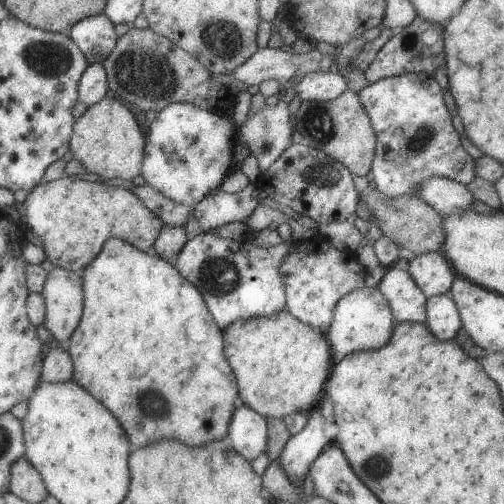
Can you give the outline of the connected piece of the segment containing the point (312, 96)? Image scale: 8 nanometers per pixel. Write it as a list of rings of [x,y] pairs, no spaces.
[[[310,72],[296,84],[296,95],[303,102],[335,100],[347,90],[348,80],[341,73]]]

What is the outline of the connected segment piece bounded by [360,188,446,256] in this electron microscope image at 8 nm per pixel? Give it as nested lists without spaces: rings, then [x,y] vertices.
[[[374,188],[368,193],[363,193],[362,202],[368,206],[376,222],[371,225],[378,226],[382,230],[384,237],[398,244],[403,254],[412,256],[416,254],[425,254],[432,252],[443,253],[444,240],[444,217],[438,214],[426,200],[420,196],[400,196],[392,200],[382,200],[382,194]]]

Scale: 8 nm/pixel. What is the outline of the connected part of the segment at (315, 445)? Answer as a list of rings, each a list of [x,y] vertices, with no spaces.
[[[320,406],[312,408],[307,415],[306,427],[298,434],[291,436],[279,458],[280,466],[286,472],[288,480],[298,489],[303,486],[303,481],[309,474],[314,460],[331,446],[324,434],[326,420],[321,413]]]

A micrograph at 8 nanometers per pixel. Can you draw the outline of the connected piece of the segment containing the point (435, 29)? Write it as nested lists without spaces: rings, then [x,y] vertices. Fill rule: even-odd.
[[[417,17],[409,26],[395,30],[395,36],[378,50],[376,58],[363,74],[367,83],[407,73],[425,73],[434,77],[437,70],[446,61],[444,48],[444,28],[440,24],[432,24],[424,18]]]

